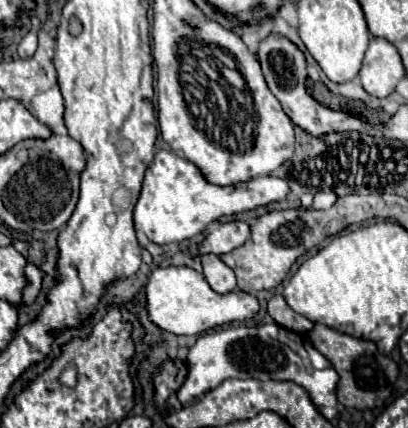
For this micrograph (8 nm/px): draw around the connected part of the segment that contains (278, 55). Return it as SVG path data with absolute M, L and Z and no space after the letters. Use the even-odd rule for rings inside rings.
M267 35L259 43L257 57L259 57L259 63L263 67L263 75L265 75L265 81L267 81L269 89L271 89L271 93L279 99L283 111L289 115L289 119L295 125L299 125L301 129L305 129L313 137L321 137L321 135L331 133L331 131L363 131L363 123L357 117L353 117L353 115L349 115L345 111L327 109L327 107L323 107L321 103L317 103L307 93L307 87L305 87L305 79L307 79L305 55L287 37Z

